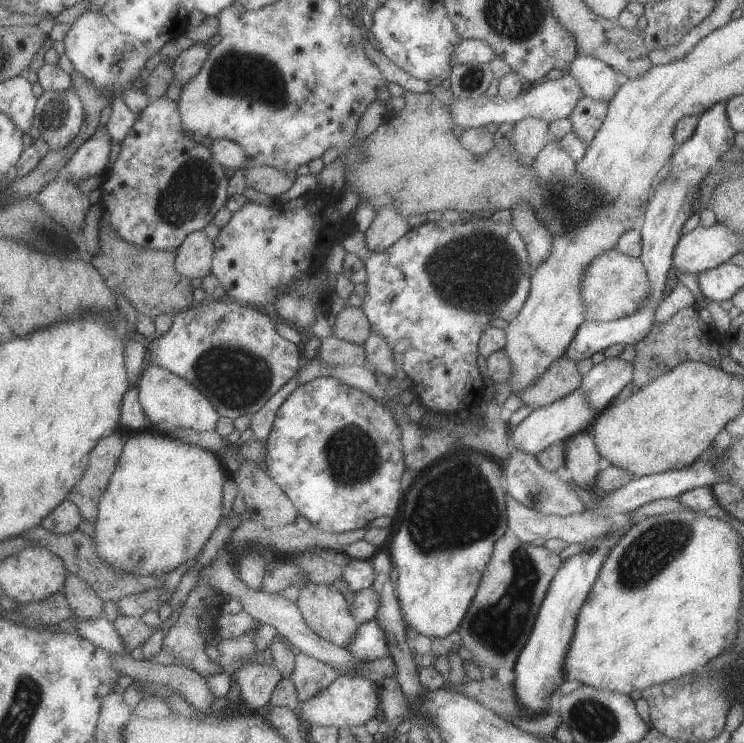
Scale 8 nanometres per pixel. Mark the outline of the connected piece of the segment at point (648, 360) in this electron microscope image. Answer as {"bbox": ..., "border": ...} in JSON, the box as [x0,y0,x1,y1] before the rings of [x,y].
{"bbox":[633,306,724,393],"border":[[[696,306],[680,308],[667,322],[652,325],[649,332],[634,344],[633,393],[683,361],[699,361],[705,362],[713,368],[719,367],[718,351],[719,346],[724,343],[724,334],[719,332],[710,322],[703,322],[699,318],[698,311]]]}

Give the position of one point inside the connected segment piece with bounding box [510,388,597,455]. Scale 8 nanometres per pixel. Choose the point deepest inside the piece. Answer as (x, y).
(556, 422)

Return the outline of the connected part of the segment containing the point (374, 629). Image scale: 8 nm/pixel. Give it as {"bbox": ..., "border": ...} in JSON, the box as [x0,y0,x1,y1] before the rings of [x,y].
{"bbox":[348,618,391,662],"border":[[[379,618],[359,625],[357,636],[348,650],[355,658],[371,662],[391,657],[391,646]]]}

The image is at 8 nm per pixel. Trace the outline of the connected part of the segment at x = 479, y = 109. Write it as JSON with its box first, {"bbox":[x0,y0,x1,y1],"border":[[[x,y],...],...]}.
{"bbox":[448,73,584,130],"border":[[[564,73],[560,78],[550,80],[544,78],[536,84],[533,84],[532,88],[513,100],[513,102],[507,102],[496,95],[495,98],[487,98],[483,95],[481,98],[463,100],[457,96],[451,100],[448,105],[453,112],[452,116],[455,120],[455,124],[459,124],[463,129],[469,130],[470,128],[479,128],[487,126],[487,124],[497,123],[503,124],[503,122],[509,122],[515,124],[516,122],[525,120],[526,118],[541,118],[546,123],[550,124],[553,121],[559,119],[568,118],[573,112],[575,105],[579,100],[584,97],[582,88],[575,78],[571,74]]]}

